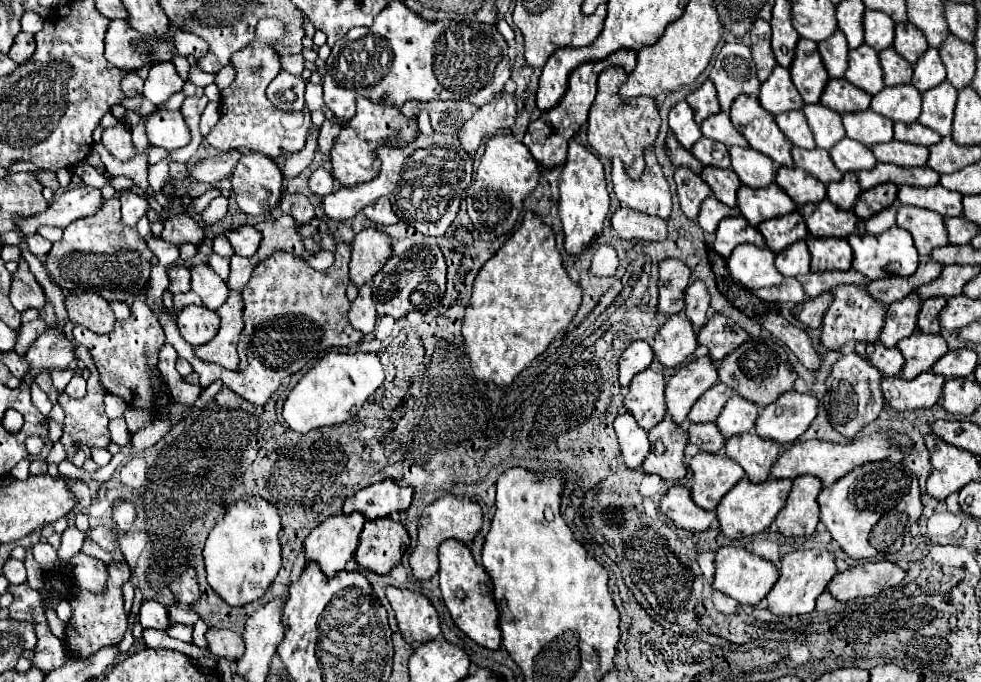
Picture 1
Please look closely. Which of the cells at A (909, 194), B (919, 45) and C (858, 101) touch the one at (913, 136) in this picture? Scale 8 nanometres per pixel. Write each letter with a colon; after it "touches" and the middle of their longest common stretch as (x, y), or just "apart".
A: apart
B: apart
C: apart

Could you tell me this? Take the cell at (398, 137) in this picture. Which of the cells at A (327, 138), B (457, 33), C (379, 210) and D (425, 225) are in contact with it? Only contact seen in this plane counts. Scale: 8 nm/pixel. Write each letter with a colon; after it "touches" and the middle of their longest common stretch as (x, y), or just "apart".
A: touches (334, 141)
B: touches (373, 101)
C: apart
D: touches (379, 161)

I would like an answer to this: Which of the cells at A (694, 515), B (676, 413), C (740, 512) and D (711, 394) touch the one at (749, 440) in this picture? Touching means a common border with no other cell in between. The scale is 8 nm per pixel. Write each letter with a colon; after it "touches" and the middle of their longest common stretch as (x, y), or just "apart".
A: apart
B: apart
C: touches (755, 482)
D: apart

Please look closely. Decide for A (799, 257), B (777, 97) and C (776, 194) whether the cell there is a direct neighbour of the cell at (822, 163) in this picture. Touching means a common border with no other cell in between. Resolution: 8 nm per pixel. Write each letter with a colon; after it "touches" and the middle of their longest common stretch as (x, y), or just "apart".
A: apart
B: apart
C: apart

